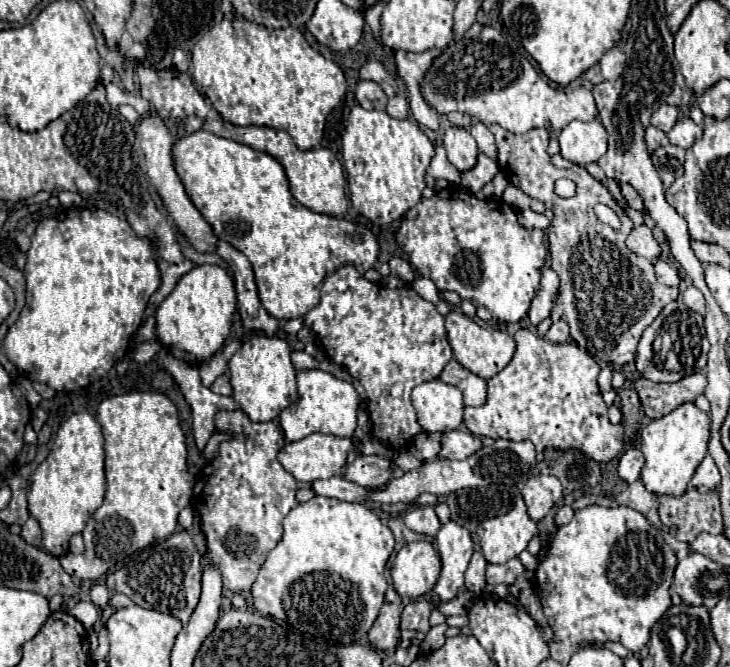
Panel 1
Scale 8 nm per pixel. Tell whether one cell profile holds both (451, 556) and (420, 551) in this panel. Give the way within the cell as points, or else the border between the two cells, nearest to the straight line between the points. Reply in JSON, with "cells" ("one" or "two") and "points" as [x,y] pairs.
{"cells":"two","points":[[432,593],[434,586],[436,585],[438,578],[440,577],[442,569],[440,553],[438,552],[438,549],[433,540]]}

